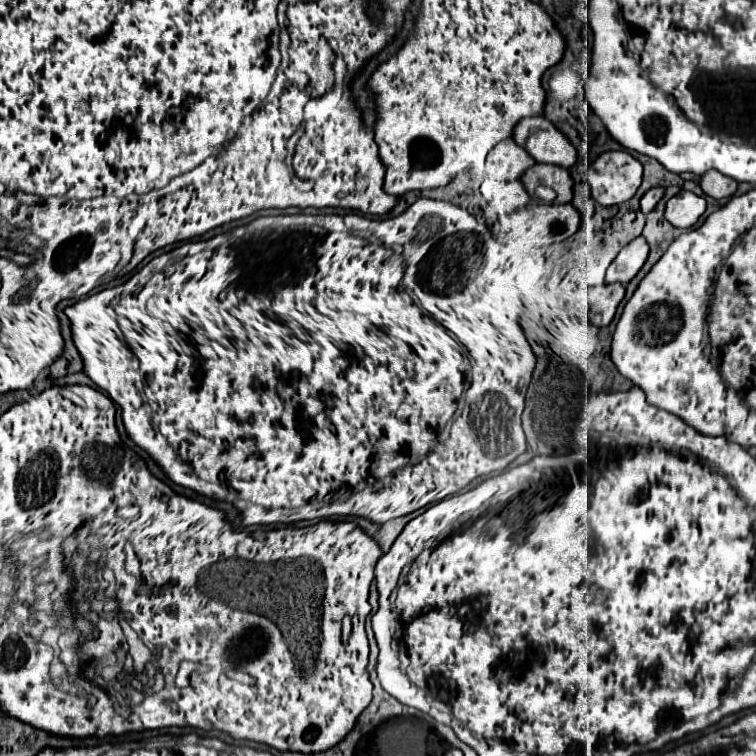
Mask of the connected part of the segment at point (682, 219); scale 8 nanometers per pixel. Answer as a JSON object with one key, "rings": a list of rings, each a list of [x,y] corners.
{"rings":[[[680,191],[666,203],[666,219],[678,229],[692,227],[704,211],[706,211],[704,197],[698,197],[692,191]]]}

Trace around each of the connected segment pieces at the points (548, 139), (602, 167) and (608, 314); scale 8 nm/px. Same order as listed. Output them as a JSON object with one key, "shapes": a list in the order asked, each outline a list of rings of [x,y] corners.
{"shapes":[[[[546,117],[522,119],[512,139],[526,149],[536,163],[552,163],[570,169],[578,159],[574,145]]],[[[606,151],[587,171],[592,199],[602,207],[620,205],[634,197],[642,183],[642,165],[626,151]]],[[[610,283],[590,289],[590,321],[598,327],[606,327],[618,309],[618,303],[624,299],[624,285]]]]}

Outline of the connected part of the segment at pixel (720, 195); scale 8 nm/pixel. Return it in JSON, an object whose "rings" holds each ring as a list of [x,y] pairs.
{"rings":[[[706,171],[706,175],[700,177],[700,187],[706,195],[714,199],[724,199],[724,197],[734,195],[738,183],[732,177],[722,175],[720,171]]]}

